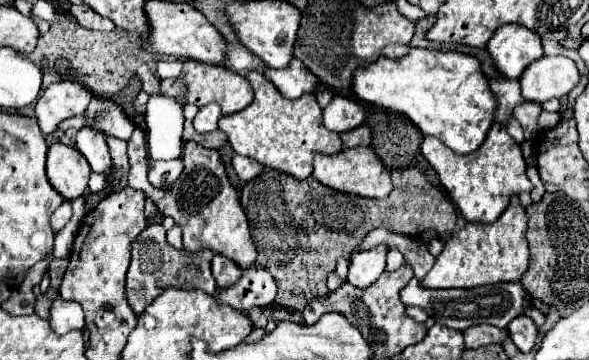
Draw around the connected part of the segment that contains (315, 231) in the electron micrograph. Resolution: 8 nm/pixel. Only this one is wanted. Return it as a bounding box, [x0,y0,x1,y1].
[241,169,457,311]

